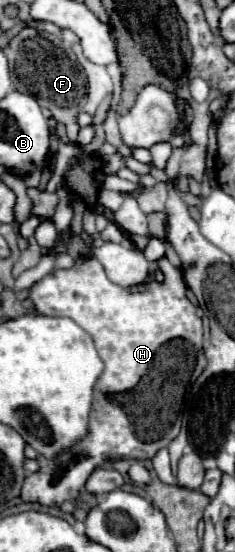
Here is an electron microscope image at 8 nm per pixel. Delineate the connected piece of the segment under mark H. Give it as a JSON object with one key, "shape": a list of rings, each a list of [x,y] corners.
{"shape":[[[86,256],[86,258],[80,258],[76,260],[76,264],[68,270],[60,270],[60,268],[54,268],[54,272],[50,272],[46,278],[42,278],[40,282],[36,282],[32,286],[32,302],[34,302],[34,308],[38,314],[48,314],[48,316],[66,316],[66,318],[72,318],[78,326],[82,326],[92,338],[94,338],[94,344],[96,344],[96,350],[98,350],[98,356],[102,358],[104,362],[104,372],[100,376],[100,382],[96,382],[96,390],[94,390],[94,404],[92,404],[92,414],[90,414],[90,434],[88,438],[84,438],[84,442],[80,442],[80,446],[74,446],[72,450],[66,450],[64,454],[60,454],[60,458],[52,458],[52,460],[46,460],[46,458],[38,458],[40,462],[40,472],[36,474],[28,474],[26,480],[24,480],[24,486],[22,486],[22,500],[24,502],[36,502],[40,506],[46,506],[46,508],[52,508],[52,506],[60,506],[64,500],[76,500],[80,490],[84,488],[88,476],[94,472],[96,466],[100,466],[106,458],[136,458],[136,460],[146,460],[146,458],[152,458],[160,448],[168,446],[180,432],[180,410],[182,410],[182,404],[184,404],[184,394],[186,394],[186,388],[192,384],[192,376],[196,378],[204,368],[202,368],[202,360],[204,360],[204,354],[202,354],[202,334],[204,334],[204,328],[202,328],[202,318],[198,318],[196,314],[196,306],[186,298],[186,284],[182,280],[182,274],[180,270],[176,270],[166,256],[162,256],[158,260],[158,268],[164,272],[164,282],[152,282],[148,286],[130,286],[130,288],[122,288],[122,286],[116,286],[112,284],[106,274],[104,274],[104,268],[102,264],[94,258],[94,256]]]}

